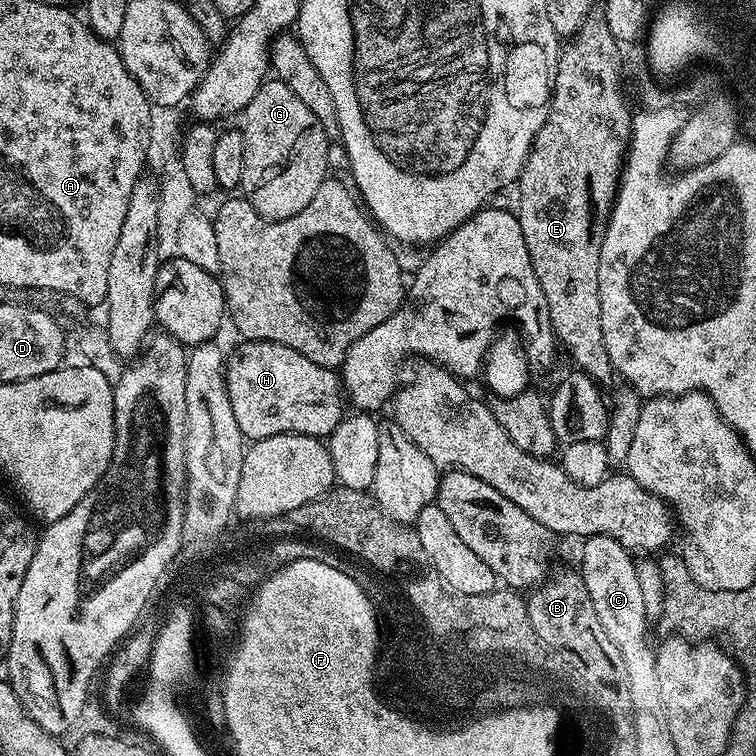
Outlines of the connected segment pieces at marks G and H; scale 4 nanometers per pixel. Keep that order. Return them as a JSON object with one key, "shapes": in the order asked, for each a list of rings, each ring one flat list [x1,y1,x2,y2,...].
{"shapes":[[[265,79,263,86,250,98,242,113,244,121,238,124,240,133,246,138,246,159,242,169,240,188,243,195,258,210,258,214,267,220,285,220,294,218,306,210,310,198,318,194,318,186,329,179,328,144,330,138,322,130,322,122,314,118,314,110,310,110,294,95,294,90,286,86,282,80]],[[254,340,243,346,233,360,231,357,227,361,226,386,238,430,242,430,245,441,287,432,321,438,331,436,346,415,346,397,339,375,278,342]]]}

